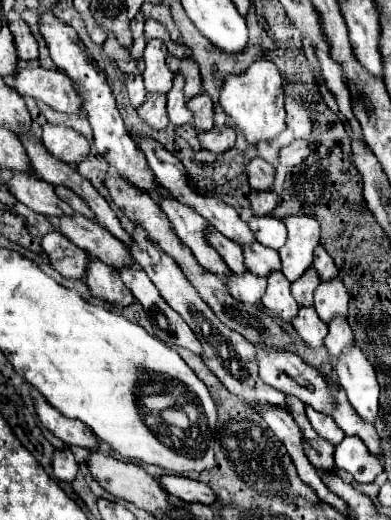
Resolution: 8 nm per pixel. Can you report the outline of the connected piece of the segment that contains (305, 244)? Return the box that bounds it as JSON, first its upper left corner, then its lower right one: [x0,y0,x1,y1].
[279,216,319,282]

